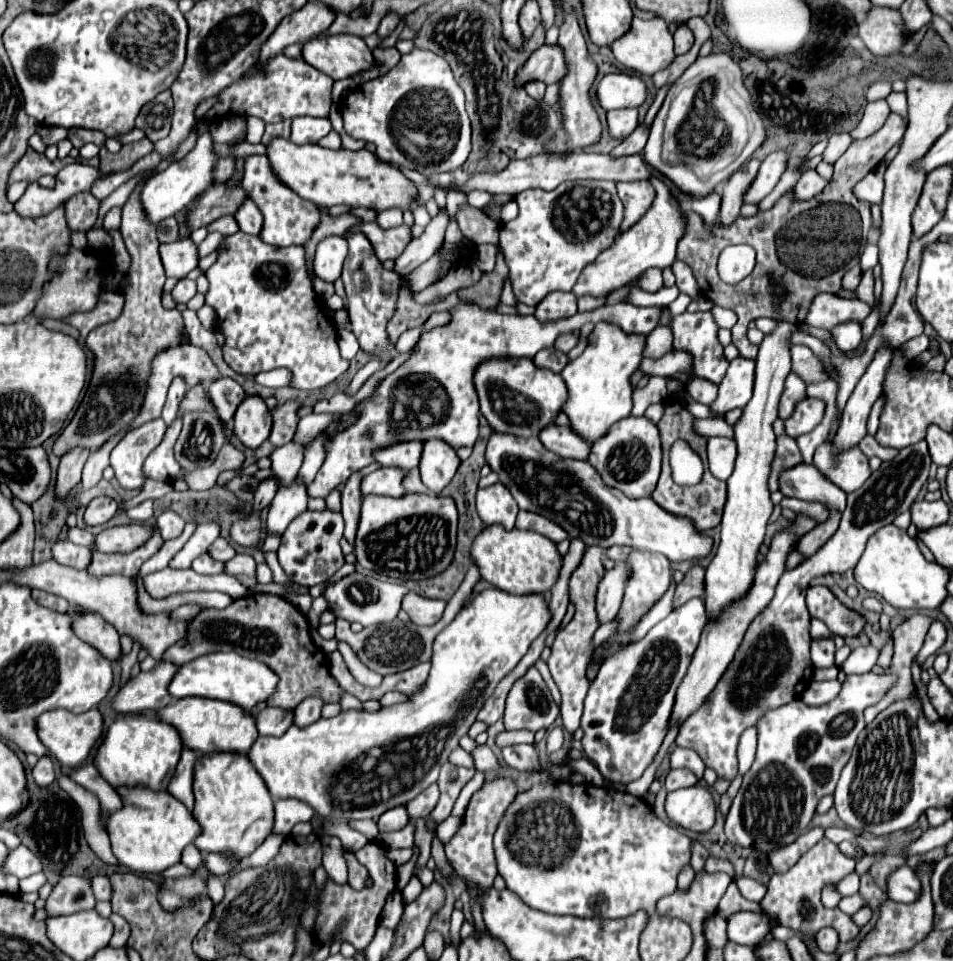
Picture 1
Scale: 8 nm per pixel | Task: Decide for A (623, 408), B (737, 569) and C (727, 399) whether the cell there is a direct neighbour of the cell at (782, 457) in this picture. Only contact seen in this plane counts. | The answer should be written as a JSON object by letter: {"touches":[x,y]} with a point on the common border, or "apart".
{"A":"apart","B":{"touches":[770,465]},"C":"apart"}

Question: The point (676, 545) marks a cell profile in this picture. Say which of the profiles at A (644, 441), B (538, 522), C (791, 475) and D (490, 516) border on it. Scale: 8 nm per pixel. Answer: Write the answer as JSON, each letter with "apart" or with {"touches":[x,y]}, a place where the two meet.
{"A":{"touches":[610,485]},"B":{"touches":[548,519]},"C":"apart","D":{"touches":[510,493]}}

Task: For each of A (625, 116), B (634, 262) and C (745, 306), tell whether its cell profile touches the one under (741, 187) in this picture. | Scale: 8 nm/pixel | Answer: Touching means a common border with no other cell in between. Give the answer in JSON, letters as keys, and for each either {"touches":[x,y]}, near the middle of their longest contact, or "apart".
{"A":"apart","B":"apart","C":{"touches":[728,222]}}

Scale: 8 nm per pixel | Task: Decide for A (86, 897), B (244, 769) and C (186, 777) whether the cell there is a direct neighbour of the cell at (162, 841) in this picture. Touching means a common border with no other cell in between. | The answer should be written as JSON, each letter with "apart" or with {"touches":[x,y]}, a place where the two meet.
{"A":"apart","B":{"touches":[198,825]},"C":{"touches":[179,800]}}

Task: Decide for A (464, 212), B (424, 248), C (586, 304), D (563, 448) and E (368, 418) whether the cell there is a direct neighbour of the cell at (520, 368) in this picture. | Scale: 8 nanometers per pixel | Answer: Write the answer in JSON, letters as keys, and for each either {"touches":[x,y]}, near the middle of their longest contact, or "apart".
{"A":"apart","B":"apart","C":"apart","D":{"touches":[543,427]},"E":{"touches":[484,361]}}

